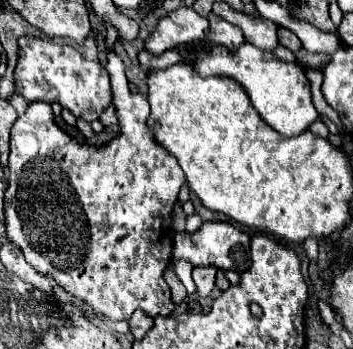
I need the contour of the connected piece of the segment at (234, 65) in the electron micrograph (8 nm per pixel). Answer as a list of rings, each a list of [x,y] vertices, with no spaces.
[[[243,44],[235,54],[225,50],[223,46],[215,46],[211,50],[199,50],[197,54],[189,52],[189,56],[185,58],[193,62],[193,68],[201,76],[229,76],[237,80],[249,94],[261,118],[267,120],[269,126],[283,136],[297,136],[319,118],[311,102],[309,80],[305,78],[303,70],[297,64],[287,64],[279,60],[273,52],[259,50],[251,44]]]

